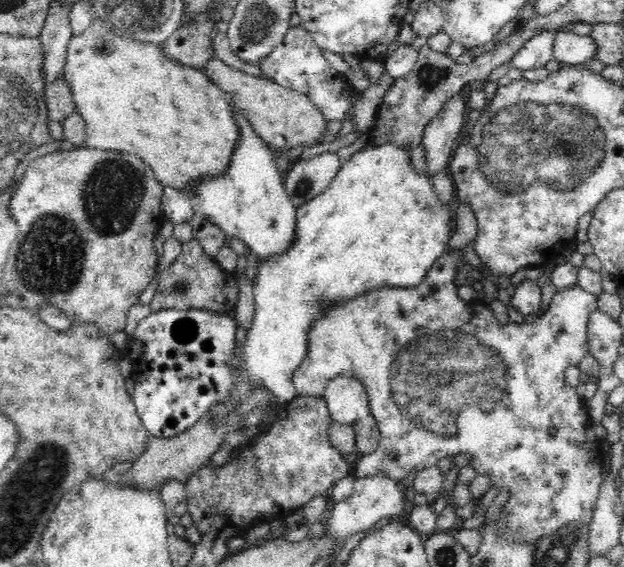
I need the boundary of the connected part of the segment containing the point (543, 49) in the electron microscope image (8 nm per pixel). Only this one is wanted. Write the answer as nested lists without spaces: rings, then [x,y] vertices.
[[[543,30],[532,36],[515,53],[511,66],[519,70],[533,70],[545,66],[553,58],[553,47],[556,38],[555,30]]]

